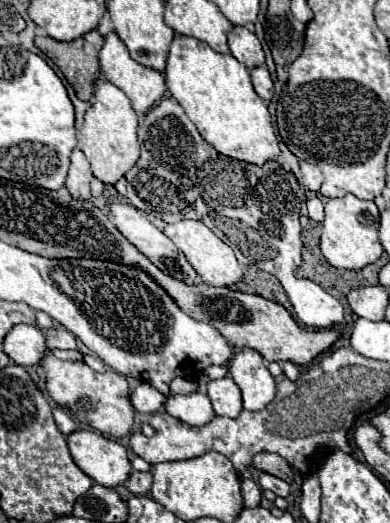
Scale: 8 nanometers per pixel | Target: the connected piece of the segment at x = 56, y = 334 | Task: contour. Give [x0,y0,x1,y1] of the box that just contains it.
[46,329,76,349]

